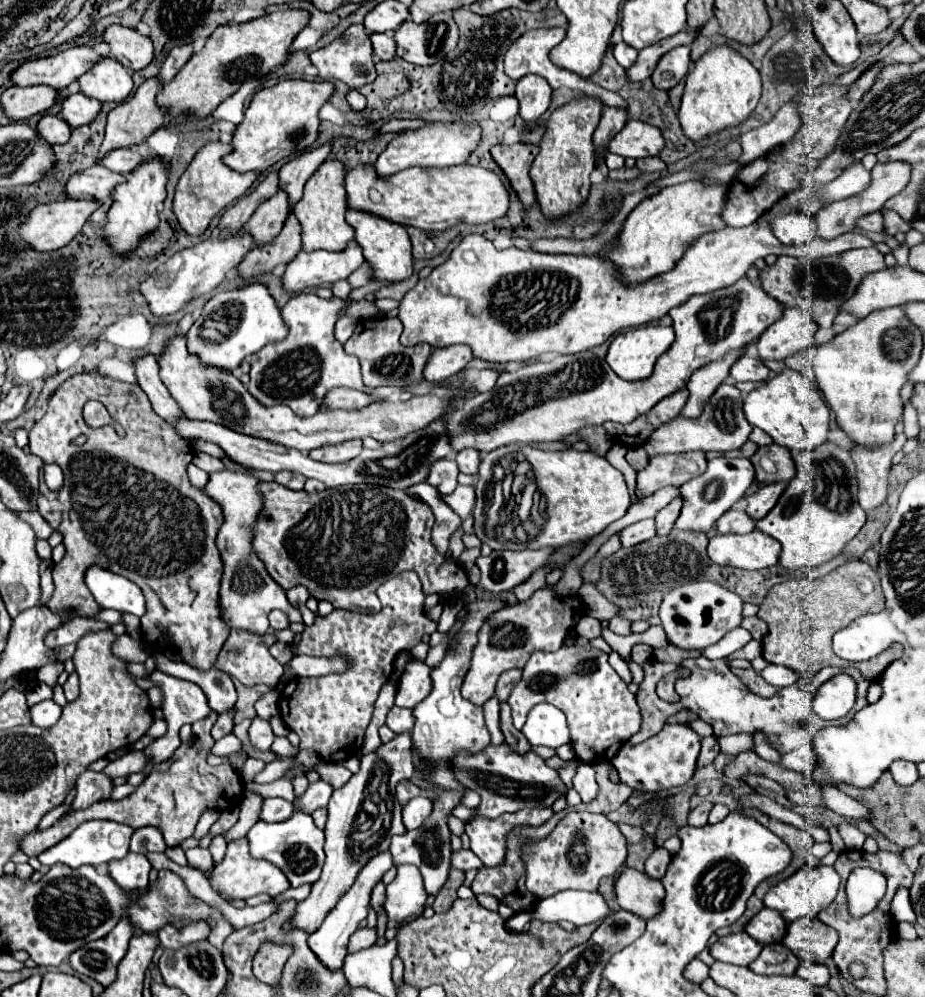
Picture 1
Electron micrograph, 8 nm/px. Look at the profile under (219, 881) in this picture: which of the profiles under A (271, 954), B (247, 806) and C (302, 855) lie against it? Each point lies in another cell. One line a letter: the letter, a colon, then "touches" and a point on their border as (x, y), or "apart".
A: apart
B: touches (237, 838)
C: touches (267, 860)

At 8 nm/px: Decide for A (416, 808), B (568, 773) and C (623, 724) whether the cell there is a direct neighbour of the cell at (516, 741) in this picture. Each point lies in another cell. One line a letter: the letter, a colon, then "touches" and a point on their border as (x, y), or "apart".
A: apart
B: apart
C: touches (511, 717)

